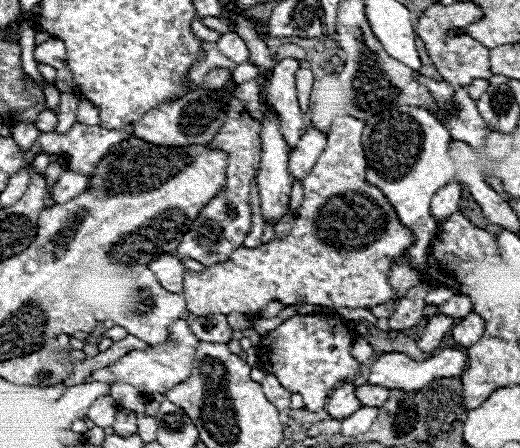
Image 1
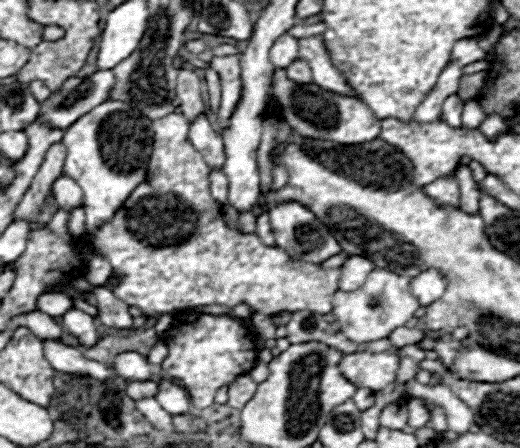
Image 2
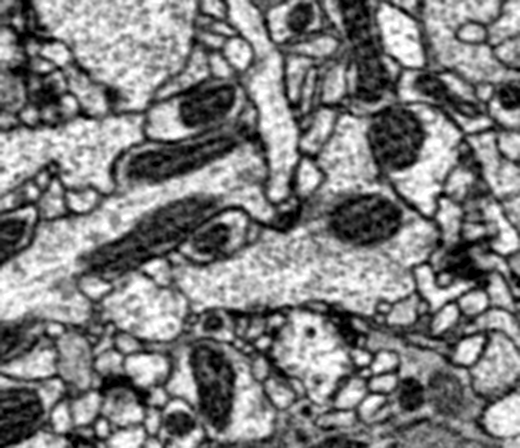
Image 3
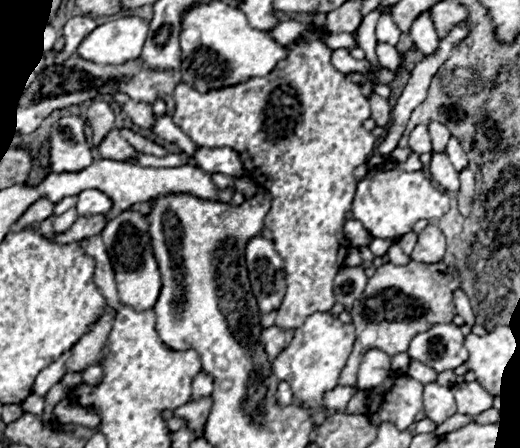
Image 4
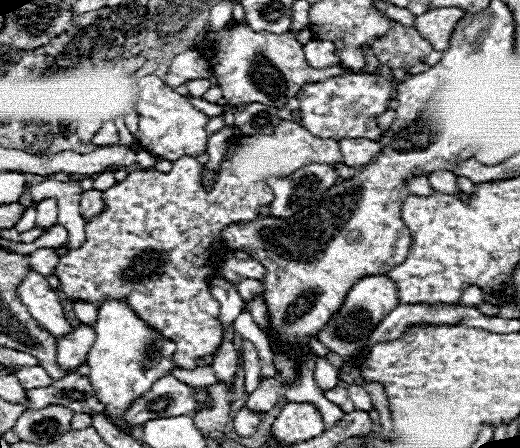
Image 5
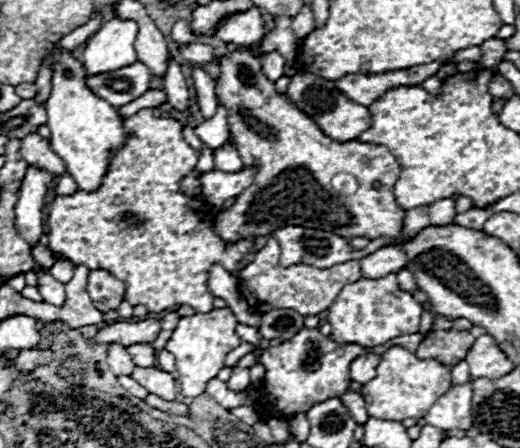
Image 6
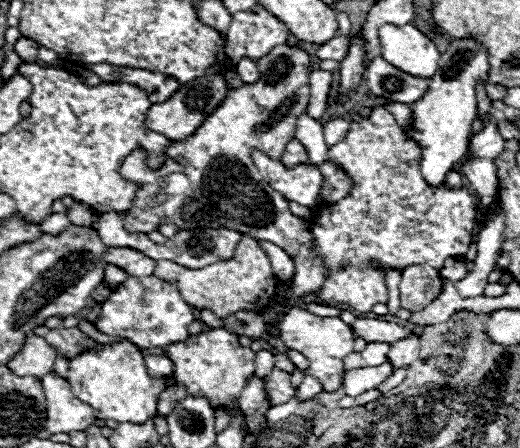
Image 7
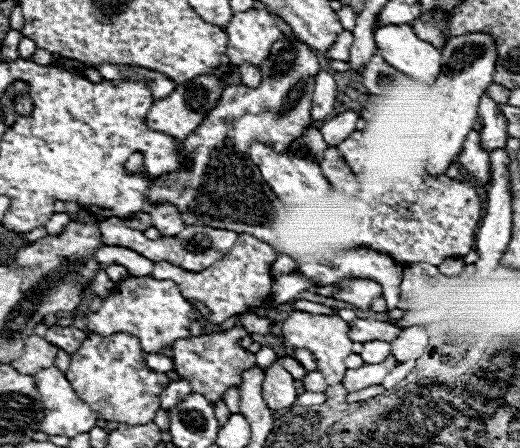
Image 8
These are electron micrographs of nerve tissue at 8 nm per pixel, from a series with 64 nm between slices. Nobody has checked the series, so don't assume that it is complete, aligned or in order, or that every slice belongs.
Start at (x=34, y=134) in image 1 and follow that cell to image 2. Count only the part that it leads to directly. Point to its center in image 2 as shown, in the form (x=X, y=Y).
(x=492, y=127)

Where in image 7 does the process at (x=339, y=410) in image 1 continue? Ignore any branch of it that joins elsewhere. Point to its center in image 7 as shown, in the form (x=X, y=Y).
(x=356, y=382)

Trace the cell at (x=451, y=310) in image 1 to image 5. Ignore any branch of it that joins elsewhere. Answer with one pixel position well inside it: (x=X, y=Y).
(x=27, y=221)

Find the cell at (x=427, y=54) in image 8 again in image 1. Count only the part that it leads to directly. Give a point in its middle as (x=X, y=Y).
(x=392, y=22)

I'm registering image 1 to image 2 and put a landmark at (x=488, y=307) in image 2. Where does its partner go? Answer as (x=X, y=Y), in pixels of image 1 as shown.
(x=31, y=307)

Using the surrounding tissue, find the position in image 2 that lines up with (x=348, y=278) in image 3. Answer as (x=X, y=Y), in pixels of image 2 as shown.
(x=171, y=278)

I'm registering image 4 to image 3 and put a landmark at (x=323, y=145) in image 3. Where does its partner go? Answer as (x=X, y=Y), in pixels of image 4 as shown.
(x=199, y=144)

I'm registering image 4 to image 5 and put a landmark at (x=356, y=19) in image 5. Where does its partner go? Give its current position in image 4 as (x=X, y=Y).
(x=385, y=413)

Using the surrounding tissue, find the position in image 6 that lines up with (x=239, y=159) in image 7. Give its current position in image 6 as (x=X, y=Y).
(x=280, y=159)

